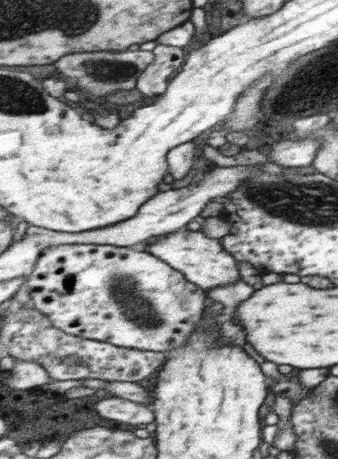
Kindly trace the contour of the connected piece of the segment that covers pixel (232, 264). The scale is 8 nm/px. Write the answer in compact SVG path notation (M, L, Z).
M179 229L167 237L162 236L157 241L146 245L145 250L169 263L171 267L174 267L174 270L182 271L182 274L190 282L197 284L207 292L220 285L231 285L233 282L240 281L238 280L240 274L238 274L236 258L223 246L220 246L218 239L207 237L201 230Z

